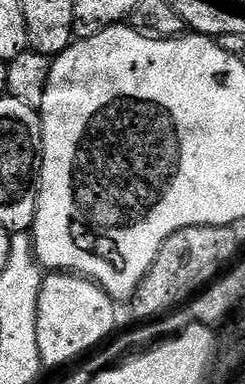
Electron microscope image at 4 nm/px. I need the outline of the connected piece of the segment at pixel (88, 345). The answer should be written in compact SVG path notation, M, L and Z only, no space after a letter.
M46 274L41 281L37 310L37 336L42 364L46 368L61 367L69 362L72 364L100 348L114 334L117 311L113 307L116 307L115 300L109 293L99 283L92 283L83 275Z

